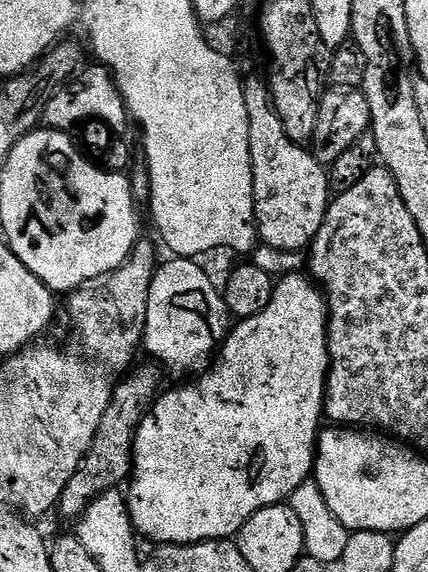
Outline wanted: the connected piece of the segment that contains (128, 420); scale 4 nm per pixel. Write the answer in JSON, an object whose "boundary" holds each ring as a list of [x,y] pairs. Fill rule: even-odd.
{"boundary":[[[145,361],[142,367],[134,366],[131,374],[114,386],[112,401],[108,403],[107,412],[103,413],[103,418],[99,421],[95,437],[92,438],[91,449],[85,455],[81,468],[73,474],[71,481],[67,481],[67,489],[63,489],[61,494],[59,512],[61,511],[63,518],[76,520],[85,512],[87,505],[95,501],[95,497],[99,497],[105,491],[120,488],[130,478],[133,442],[145,412],[153,406],[162,390],[161,375],[163,376],[163,371],[160,366]]]}

